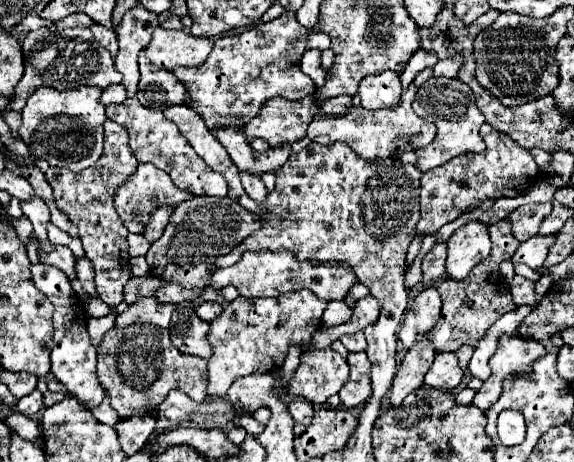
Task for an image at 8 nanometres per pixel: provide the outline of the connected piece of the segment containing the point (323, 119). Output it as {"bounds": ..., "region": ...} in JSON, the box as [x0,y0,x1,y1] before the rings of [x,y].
{"bounds":[308,85,436,161],"region":[[[410,85],[408,91],[404,91],[402,101],[398,103],[396,109],[380,109],[380,111],[368,111],[364,107],[354,109],[348,115],[342,117],[328,117],[328,115],[316,115],[312,123],[308,125],[308,139],[314,143],[322,145],[332,145],[336,141],[346,143],[358,157],[366,161],[376,161],[376,159],[386,159],[386,157],[396,157],[398,153],[404,151],[414,151],[424,145],[428,145],[434,135],[436,135],[436,125],[420,119],[412,111],[412,101],[414,101],[416,89]]]}

